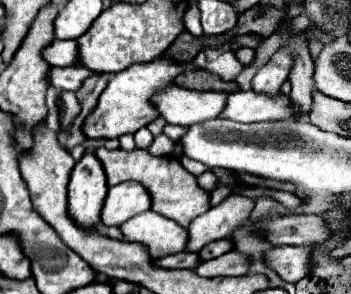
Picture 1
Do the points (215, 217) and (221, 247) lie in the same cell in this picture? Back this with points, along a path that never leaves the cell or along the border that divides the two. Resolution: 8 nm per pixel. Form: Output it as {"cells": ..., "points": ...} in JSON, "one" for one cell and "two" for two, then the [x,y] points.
{"cells":"two","points":[[199,252],[204,246],[207,246],[210,242],[215,242],[230,237]]}

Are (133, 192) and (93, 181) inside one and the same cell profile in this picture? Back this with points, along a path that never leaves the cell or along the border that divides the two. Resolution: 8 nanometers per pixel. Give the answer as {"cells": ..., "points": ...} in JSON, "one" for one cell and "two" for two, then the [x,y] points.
{"cells":"two","points":[[101,220],[101,207],[104,207],[104,202],[109,187]]}

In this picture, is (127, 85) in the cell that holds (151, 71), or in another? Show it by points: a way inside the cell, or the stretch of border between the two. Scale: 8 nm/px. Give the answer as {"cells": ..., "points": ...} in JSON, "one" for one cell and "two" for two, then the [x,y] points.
{"cells":"one","points":[[142,83]]}

